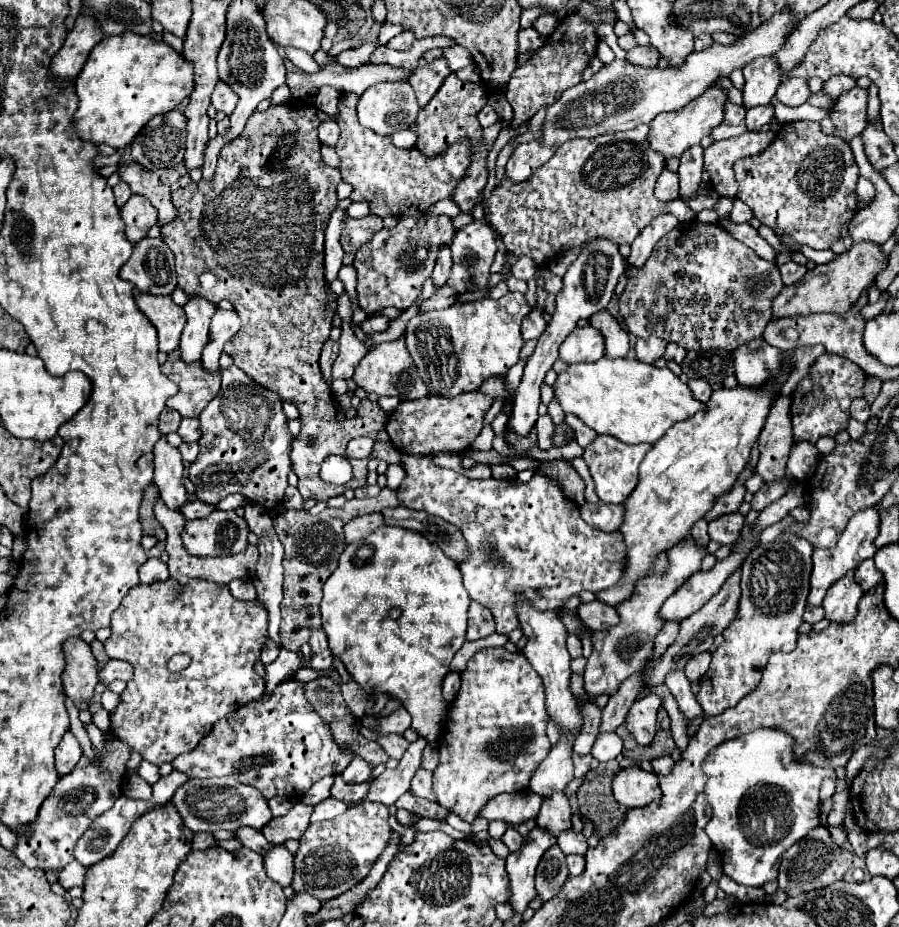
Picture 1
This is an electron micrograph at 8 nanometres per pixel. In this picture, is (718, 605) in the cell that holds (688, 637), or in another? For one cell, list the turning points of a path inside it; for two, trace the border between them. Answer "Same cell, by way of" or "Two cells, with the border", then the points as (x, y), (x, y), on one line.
Same cell, by way of (701, 620)

